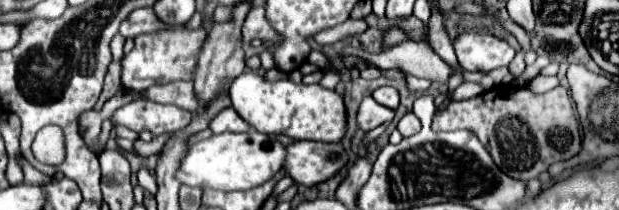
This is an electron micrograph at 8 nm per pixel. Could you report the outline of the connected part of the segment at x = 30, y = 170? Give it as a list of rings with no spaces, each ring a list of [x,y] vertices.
[[[19,152],[19,158],[17,160],[21,160],[19,164],[21,164],[21,168],[23,168],[23,174],[25,174],[25,182],[27,184],[43,184],[49,176],[45,176],[45,174],[41,174],[39,170],[35,170],[27,160],[25,160],[25,156]]]

